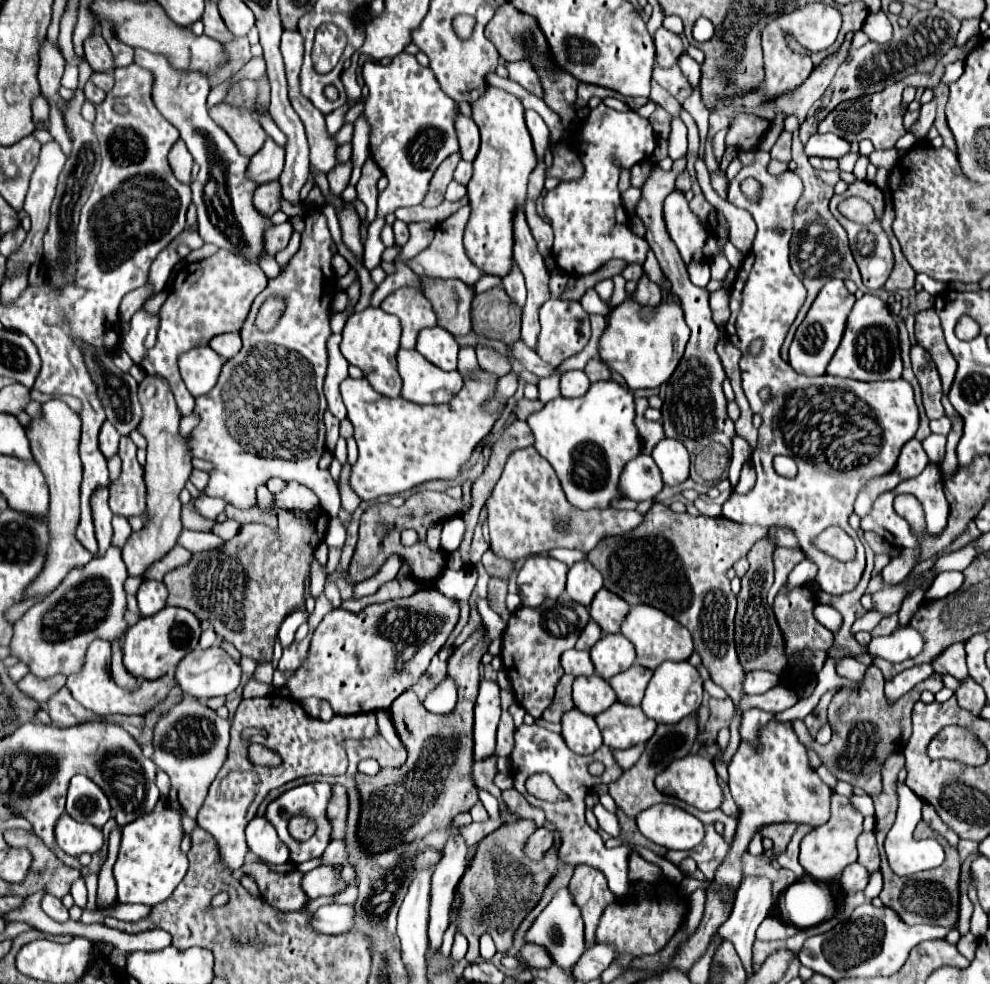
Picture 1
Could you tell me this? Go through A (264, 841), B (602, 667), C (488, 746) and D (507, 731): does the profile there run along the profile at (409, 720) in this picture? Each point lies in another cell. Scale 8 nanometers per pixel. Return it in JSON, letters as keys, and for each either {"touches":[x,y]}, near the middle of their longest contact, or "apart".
{"A":"apart","B":"apart","C":{"touches":[473,721]},"D":"apart"}

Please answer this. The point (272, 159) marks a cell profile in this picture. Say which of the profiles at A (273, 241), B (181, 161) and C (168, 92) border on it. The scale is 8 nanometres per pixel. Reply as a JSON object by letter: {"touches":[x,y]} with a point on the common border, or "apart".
{"A":"apart","B":"apart","C":{"touches":[247,177]}}

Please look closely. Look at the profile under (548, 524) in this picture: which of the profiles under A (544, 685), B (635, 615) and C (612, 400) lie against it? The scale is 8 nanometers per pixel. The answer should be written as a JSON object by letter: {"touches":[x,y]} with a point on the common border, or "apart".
{"A":"apart","B":"apart","C":{"touches":[561,485]}}

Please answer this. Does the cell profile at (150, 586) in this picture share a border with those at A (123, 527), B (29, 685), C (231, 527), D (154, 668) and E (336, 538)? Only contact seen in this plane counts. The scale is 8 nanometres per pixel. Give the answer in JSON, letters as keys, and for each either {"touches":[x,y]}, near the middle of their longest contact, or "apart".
{"A":"apart","B":"apart","C":"apart","D":{"touches":[153,613]},"E":"apart"}

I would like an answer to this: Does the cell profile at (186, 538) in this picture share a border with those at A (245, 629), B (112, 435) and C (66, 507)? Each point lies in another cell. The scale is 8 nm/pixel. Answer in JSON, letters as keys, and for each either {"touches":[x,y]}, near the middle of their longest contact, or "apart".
{"A":{"touches":[209,549]},"B":"apart","C":"apart"}

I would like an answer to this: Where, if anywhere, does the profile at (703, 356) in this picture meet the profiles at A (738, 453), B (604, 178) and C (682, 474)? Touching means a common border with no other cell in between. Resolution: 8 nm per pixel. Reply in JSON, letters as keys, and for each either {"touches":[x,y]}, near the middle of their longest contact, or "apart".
{"A":{"touches":[730,455]},"B":{"touches":[646,242]},"C":{"touches":[686,451]}}

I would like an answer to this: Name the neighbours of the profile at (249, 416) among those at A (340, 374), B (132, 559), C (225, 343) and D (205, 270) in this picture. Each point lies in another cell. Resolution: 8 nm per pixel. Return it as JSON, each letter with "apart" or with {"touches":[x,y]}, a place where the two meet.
{"A":{"touches":[326,371]},"B":{"touches":[187,449]},"C":{"touches":[239,349]},"D":{"touches":[251,305]}}

